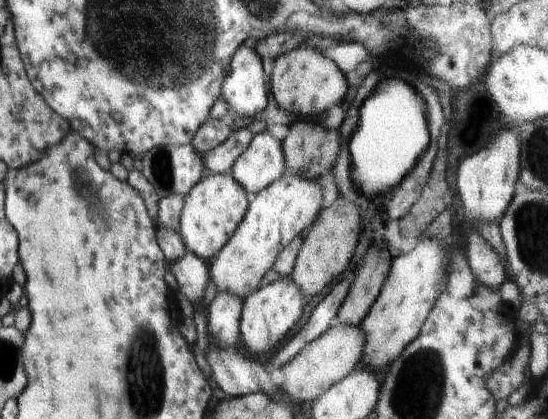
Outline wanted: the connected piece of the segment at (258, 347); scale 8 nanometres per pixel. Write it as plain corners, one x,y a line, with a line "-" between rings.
279,277
279,279
257,289
252,294
247,295
244,299
240,325
240,346
245,355
251,355
249,359
255,356
269,357
275,353
279,341
283,342
292,333
295,324
299,321
304,306
303,295
293,283
291,277

